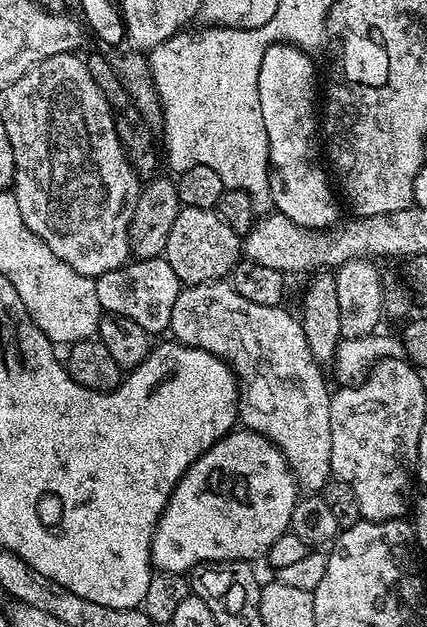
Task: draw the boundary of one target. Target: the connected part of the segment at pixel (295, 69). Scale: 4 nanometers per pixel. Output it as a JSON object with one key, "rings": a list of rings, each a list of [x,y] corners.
{"rings":[[[277,43],[269,47],[262,55],[262,67],[258,71],[258,103],[262,107],[262,123],[266,127],[268,191],[275,212],[286,215],[303,229],[323,231],[337,224],[337,194],[318,144],[318,81],[316,85],[316,65],[308,57],[311,56],[297,45]]]}

